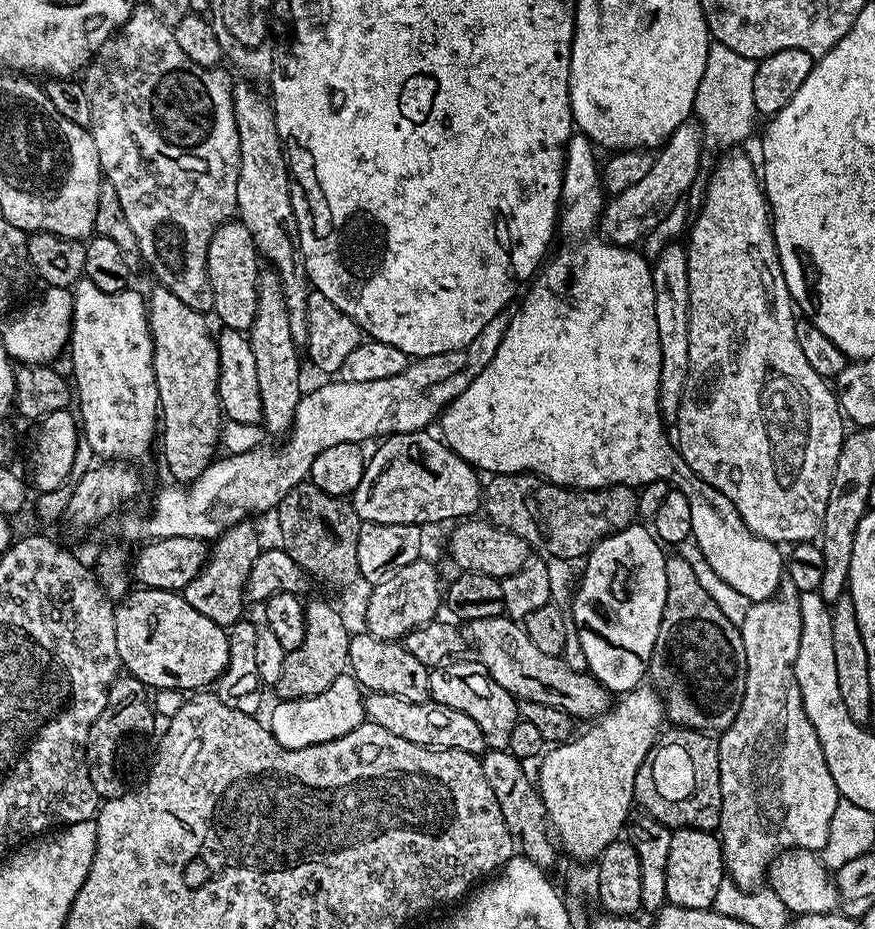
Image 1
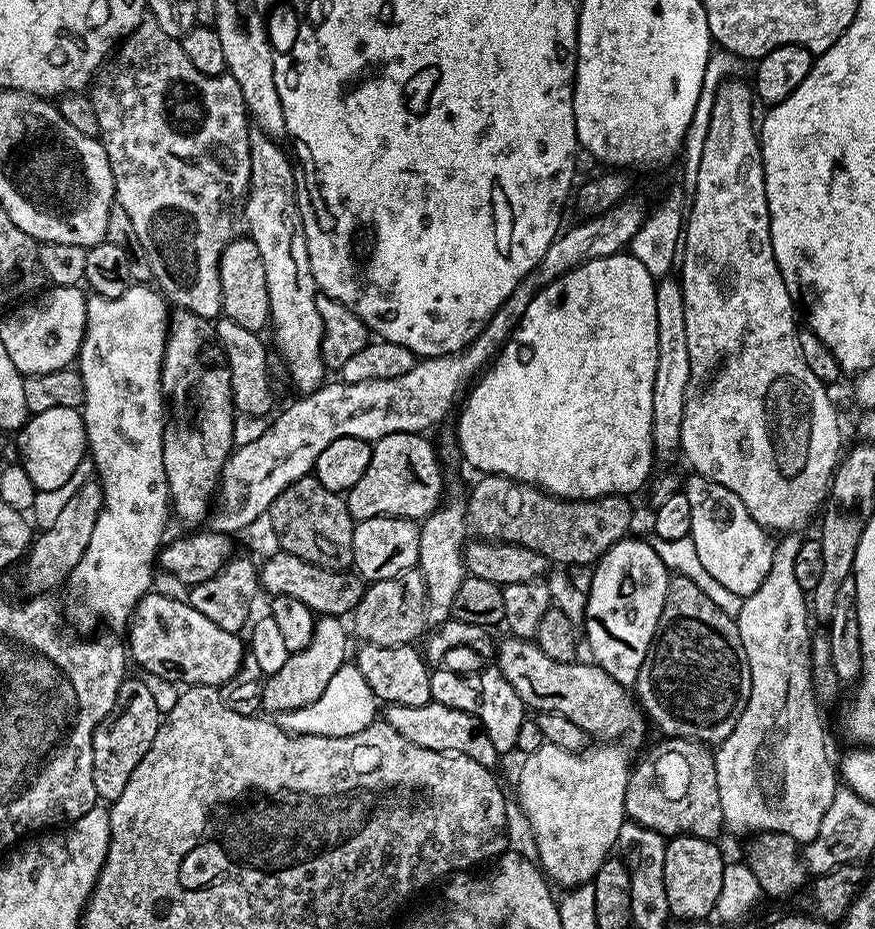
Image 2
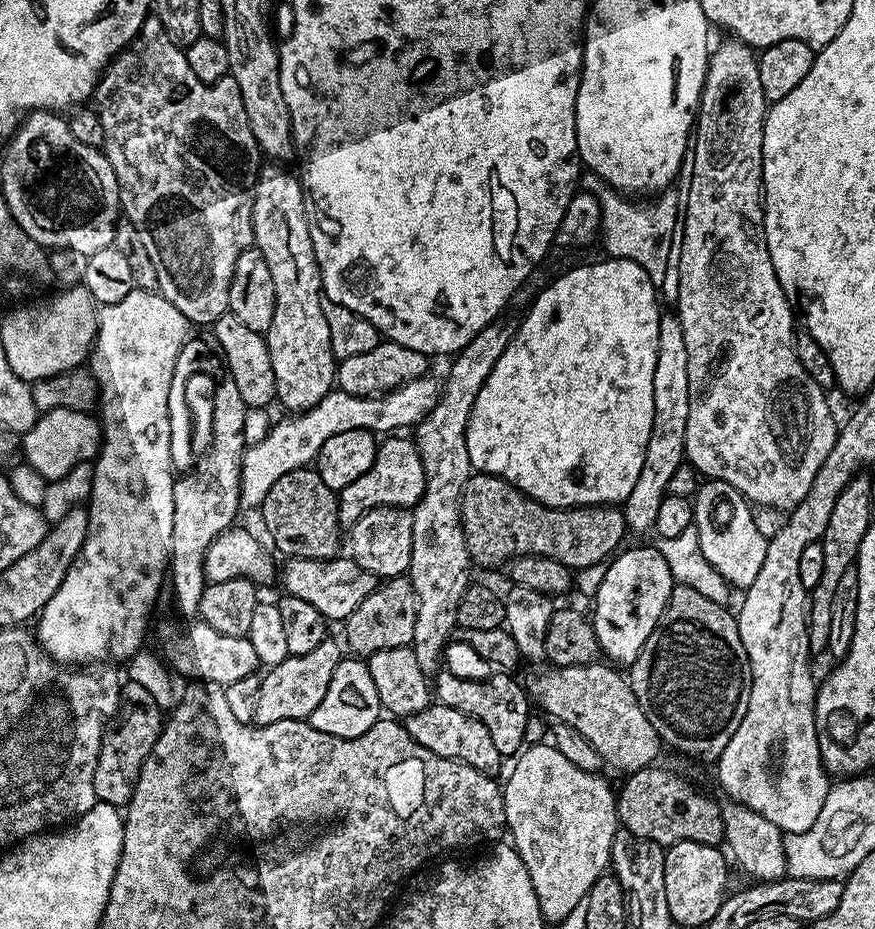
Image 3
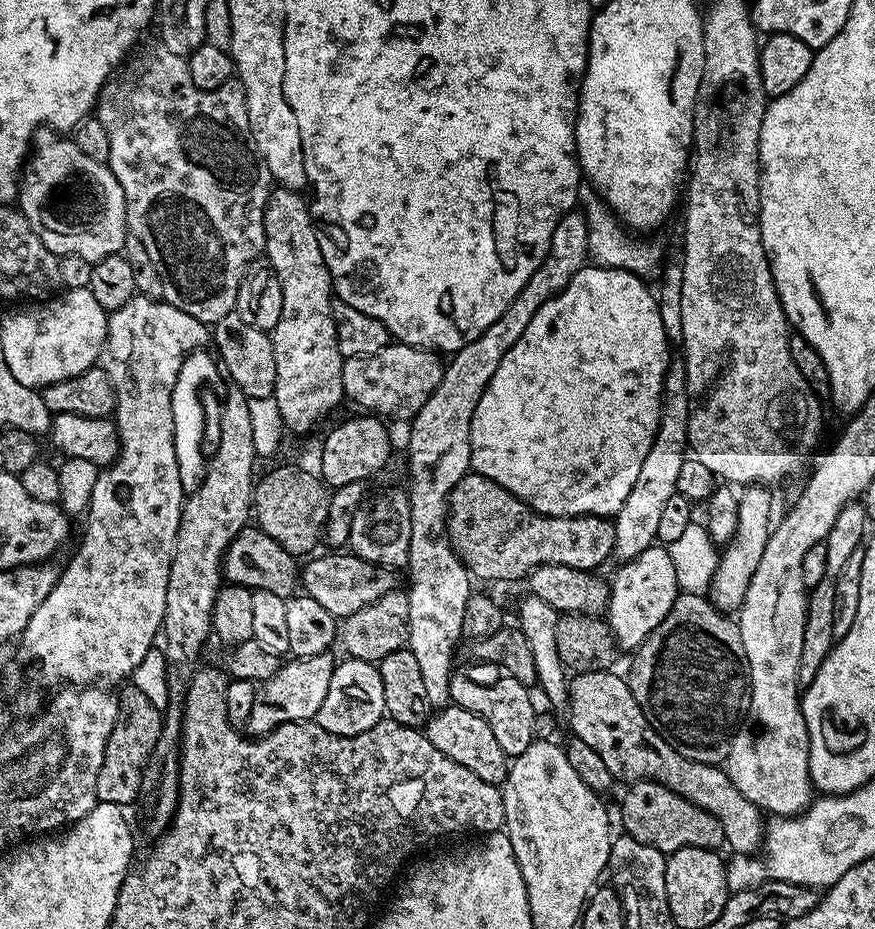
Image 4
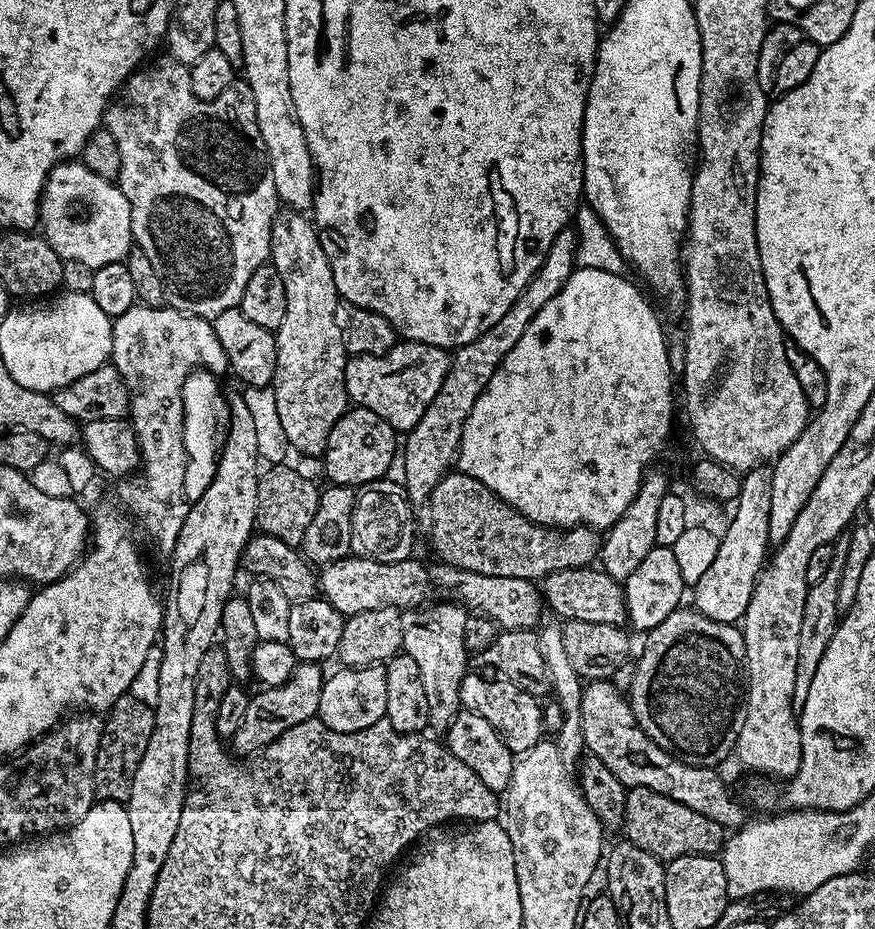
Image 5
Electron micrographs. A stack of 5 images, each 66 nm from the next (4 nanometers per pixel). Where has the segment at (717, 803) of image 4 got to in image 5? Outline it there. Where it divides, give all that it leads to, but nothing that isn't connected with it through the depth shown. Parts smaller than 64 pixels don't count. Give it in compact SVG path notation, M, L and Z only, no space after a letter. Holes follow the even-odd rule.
M594 680L583 685L581 712L587 751L602 758L602 763L625 788L645 788L654 790L654 794L674 798L674 802L690 806L690 810L718 822L726 830L744 827L744 808L739 798L728 789L727 782L719 776L719 771L690 766L662 750L662 746L658 746L658 742L654 742L654 738L647 736L642 726L638 726L629 697L612 680Z

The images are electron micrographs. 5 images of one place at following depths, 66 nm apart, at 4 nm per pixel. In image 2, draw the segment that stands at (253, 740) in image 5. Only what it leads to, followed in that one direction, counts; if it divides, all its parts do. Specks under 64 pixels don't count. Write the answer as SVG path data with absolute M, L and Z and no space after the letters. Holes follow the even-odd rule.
M321 615L314 626L314 638L310 638L310 646L306 646L306 650L288 655L282 670L264 680L263 711L279 714L313 704L322 690L326 690L330 678L334 678L334 674L338 674L338 670L349 659L348 636L350 640L349 629L341 617Z

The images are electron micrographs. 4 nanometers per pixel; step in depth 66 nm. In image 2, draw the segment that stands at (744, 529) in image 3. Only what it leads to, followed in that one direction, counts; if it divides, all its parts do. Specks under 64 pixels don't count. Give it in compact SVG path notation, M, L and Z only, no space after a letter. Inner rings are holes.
M689 473L683 489L690 503L691 534L701 565L726 590L733 591L741 598L761 588L770 572L776 553L776 542L771 533L755 522L742 500L726 486L696 473Z

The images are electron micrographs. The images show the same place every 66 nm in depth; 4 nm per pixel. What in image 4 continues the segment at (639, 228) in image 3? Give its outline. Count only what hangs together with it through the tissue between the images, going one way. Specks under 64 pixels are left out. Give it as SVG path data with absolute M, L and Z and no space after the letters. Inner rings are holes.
M587 180L579 184L577 203L587 218L589 235L589 261L595 266L606 269L624 269L634 273L647 284L654 284L663 277L663 265L666 260L666 248L656 240L642 242L623 228L623 225L612 213L612 208L604 202L599 189Z

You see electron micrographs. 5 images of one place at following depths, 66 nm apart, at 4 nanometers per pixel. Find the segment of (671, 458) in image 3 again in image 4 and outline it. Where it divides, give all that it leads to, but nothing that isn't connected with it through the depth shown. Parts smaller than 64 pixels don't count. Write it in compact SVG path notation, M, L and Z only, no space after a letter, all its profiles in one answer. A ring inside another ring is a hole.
M676 358L669 363L668 373L664 376L664 393L660 395L660 417L658 431L654 434L654 442L650 446L650 454L646 454L646 462L642 462L642 470L638 470L638 479L634 482L634 490L630 490L626 502L622 502L622 510L614 517L614 550L612 556L623 562L638 558L642 550L653 547L657 543L658 525L666 502L676 493L678 474L682 464L690 457L688 446L688 427L690 426L690 402L688 401L688 383L683 359Z

